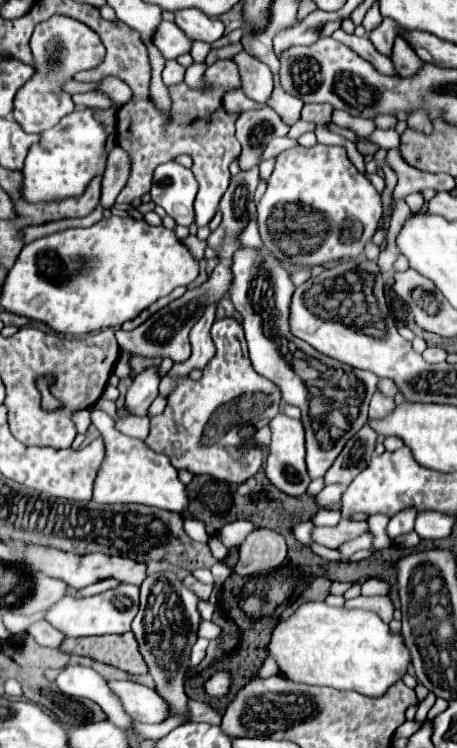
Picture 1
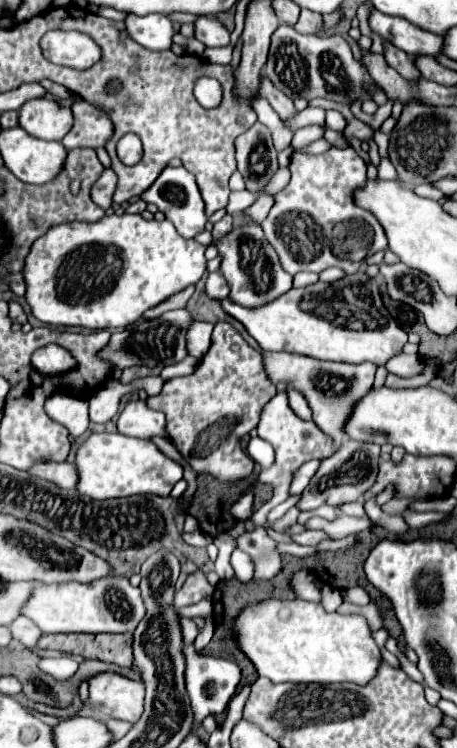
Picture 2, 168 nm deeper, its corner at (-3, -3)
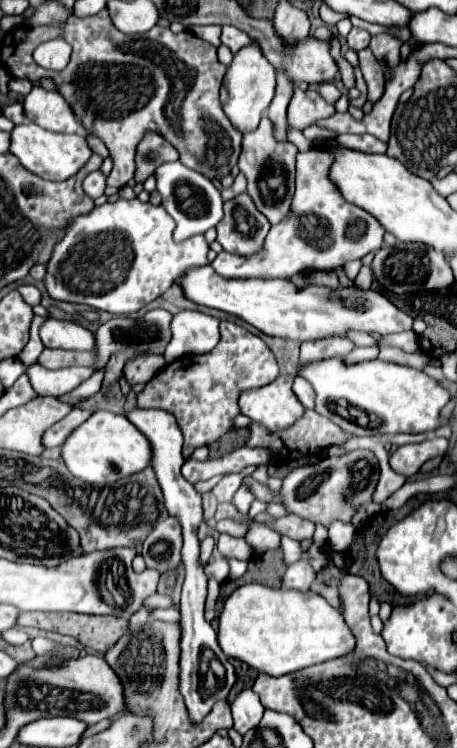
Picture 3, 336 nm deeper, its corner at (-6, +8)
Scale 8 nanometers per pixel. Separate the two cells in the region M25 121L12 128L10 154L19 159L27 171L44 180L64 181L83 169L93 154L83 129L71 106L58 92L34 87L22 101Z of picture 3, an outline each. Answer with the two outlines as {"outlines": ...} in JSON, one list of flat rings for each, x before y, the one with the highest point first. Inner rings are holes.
{"outlines":[[[34,87,22,101,24,117,28,122,60,134,83,132,71,106,58,92]],[[25,120,23,124,15,125,10,134,10,154,19,159,19,163,27,168,27,171,44,180,64,181,75,176,93,154,83,132,73,134,50,132]]]}

